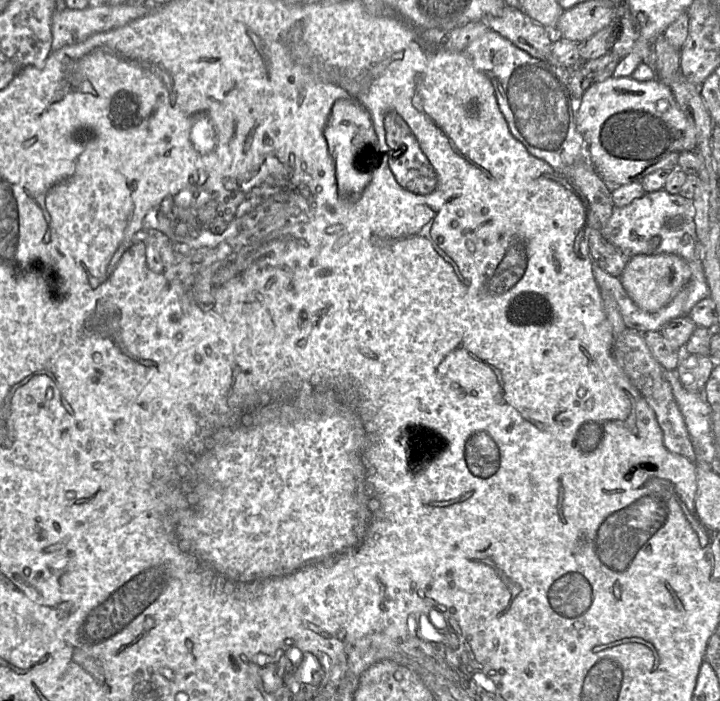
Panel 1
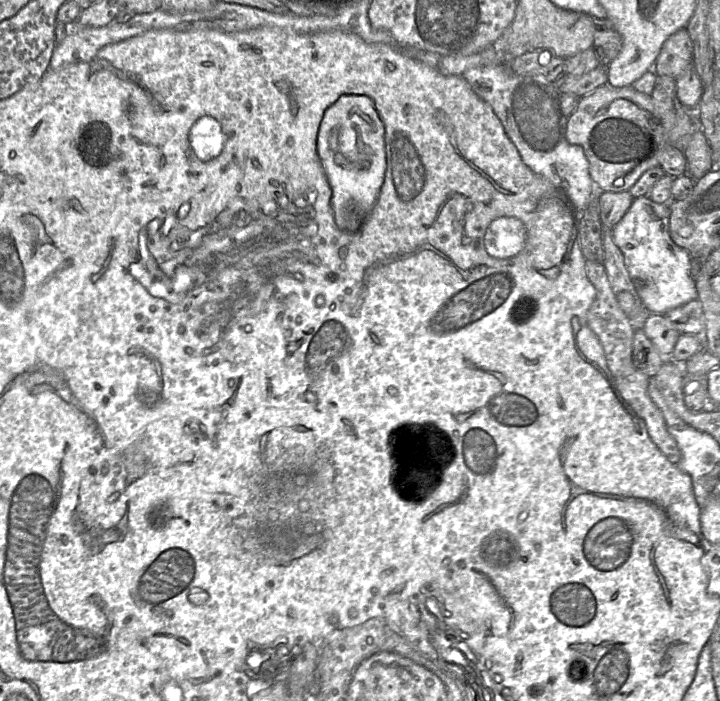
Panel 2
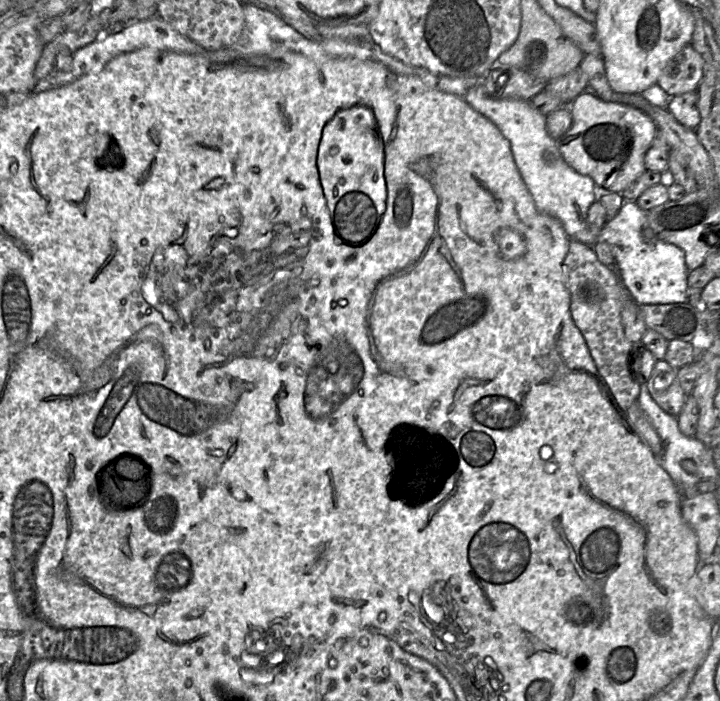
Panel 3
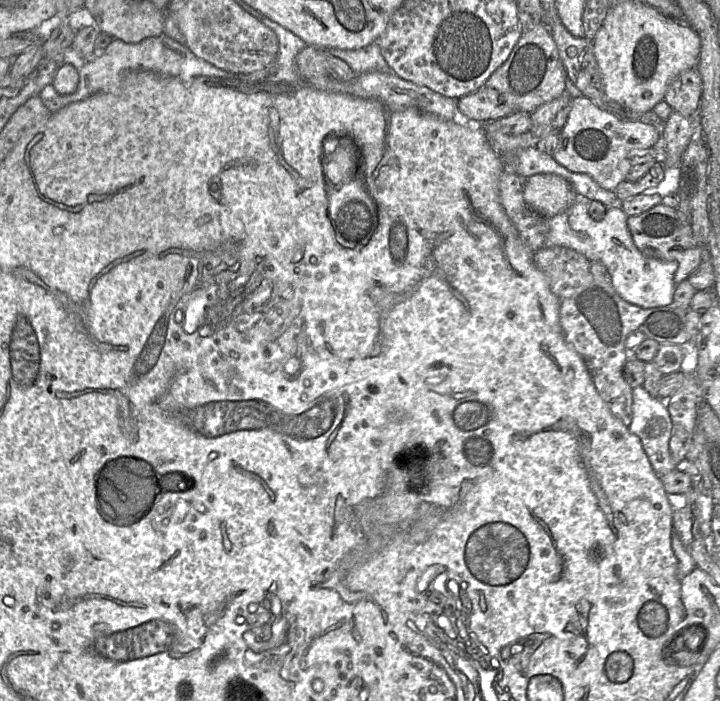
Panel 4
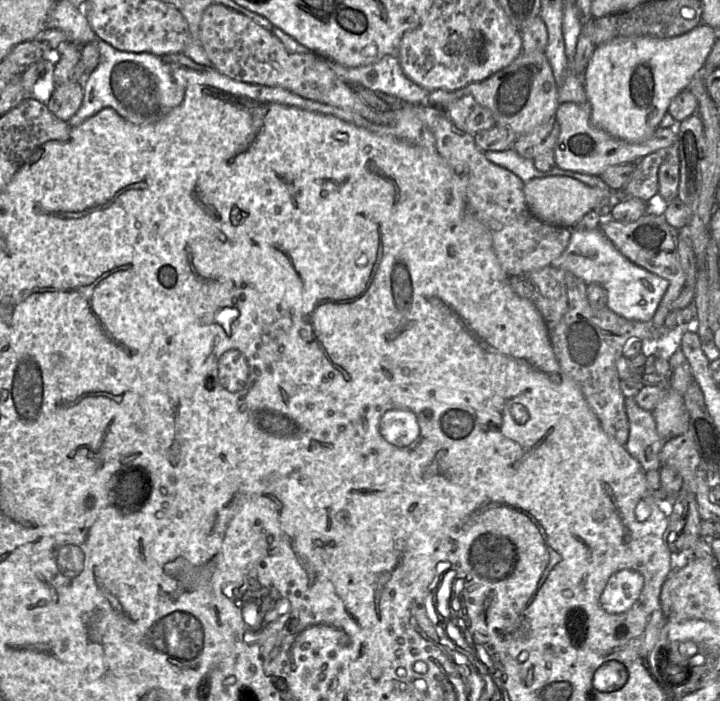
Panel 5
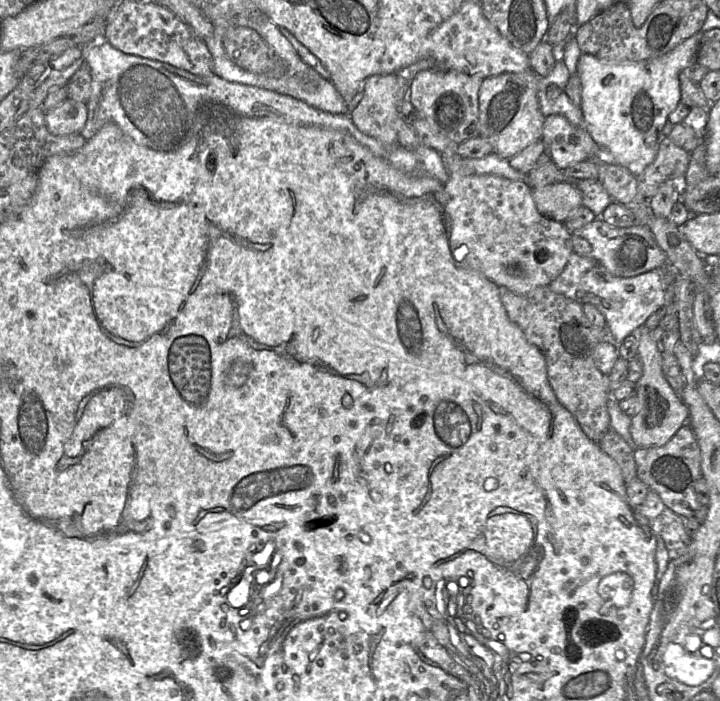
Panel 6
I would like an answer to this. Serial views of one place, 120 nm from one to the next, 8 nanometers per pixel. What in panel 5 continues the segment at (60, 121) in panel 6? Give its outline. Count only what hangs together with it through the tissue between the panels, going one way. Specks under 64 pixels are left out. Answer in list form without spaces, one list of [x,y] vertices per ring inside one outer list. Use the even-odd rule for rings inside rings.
[[[82,82],[62,84],[55,87],[48,102],[49,110],[60,120],[70,120],[83,101]]]

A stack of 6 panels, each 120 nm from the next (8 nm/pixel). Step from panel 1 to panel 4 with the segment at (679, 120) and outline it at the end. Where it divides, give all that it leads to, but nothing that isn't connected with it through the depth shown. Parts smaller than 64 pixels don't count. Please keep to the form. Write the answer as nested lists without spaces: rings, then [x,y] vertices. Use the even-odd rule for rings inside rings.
[[[580,96],[571,101],[566,124],[552,156],[566,169],[587,174],[602,188],[616,191],[618,185],[626,181],[632,160],[651,151],[660,138],[652,124],[620,118],[601,109],[591,99]]]

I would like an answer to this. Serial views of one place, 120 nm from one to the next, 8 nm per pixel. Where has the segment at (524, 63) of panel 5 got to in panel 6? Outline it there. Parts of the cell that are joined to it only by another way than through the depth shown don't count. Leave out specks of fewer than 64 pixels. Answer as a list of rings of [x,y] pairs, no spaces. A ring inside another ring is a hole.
[[[532,70],[507,72],[483,80],[479,89],[479,137],[493,145],[493,153],[511,159],[527,146],[540,140],[546,117],[538,101],[540,77]]]

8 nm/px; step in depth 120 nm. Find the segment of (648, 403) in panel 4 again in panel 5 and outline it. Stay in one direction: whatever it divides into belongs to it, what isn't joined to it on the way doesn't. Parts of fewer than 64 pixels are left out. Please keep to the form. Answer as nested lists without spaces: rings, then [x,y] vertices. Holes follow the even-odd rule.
[[[634,397],[625,399],[629,421],[629,435],[625,449],[633,456],[644,471],[661,468],[660,452],[666,442],[657,432],[652,411],[638,406]]]

